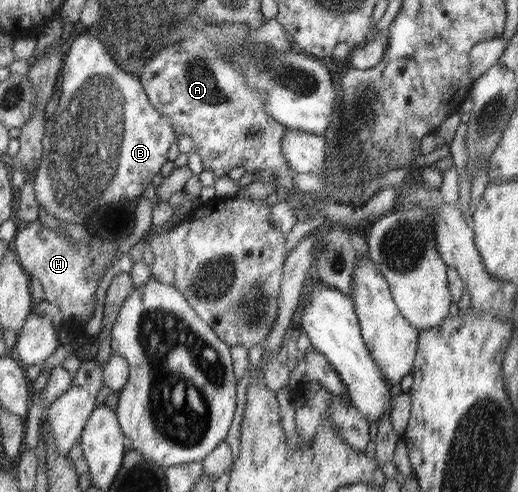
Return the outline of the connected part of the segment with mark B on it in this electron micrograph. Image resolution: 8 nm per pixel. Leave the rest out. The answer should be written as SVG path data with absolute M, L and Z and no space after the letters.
M94 31L75 35L64 51L59 74L61 96L53 120L46 124L43 156L33 189L37 203L51 217L81 224L99 202L111 204L120 200L130 205L139 197L167 162L175 128L151 104L139 78L122 70Z

